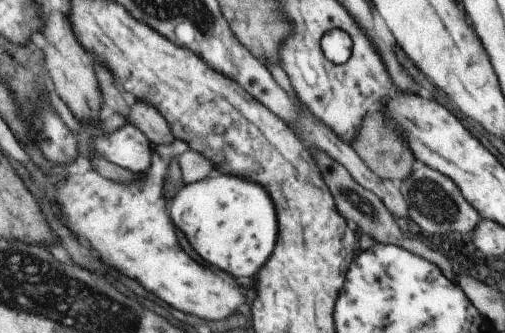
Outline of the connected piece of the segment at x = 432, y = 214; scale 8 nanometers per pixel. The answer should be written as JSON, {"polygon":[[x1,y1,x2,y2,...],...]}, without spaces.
{"polygon":[[418,165,405,179,397,183,397,188,401,190,402,197,405,197,410,222,432,235,467,238,480,220,480,214,465,200,458,185,430,166]]}

